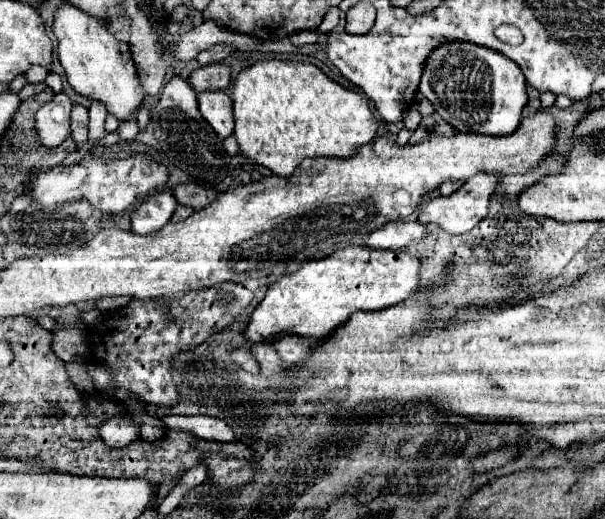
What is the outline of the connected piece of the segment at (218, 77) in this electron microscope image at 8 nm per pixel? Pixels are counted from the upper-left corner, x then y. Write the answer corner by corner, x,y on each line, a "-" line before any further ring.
222,63
204,65
204,67
194,69
188,81
190,81
190,85
194,87
196,93
220,91
220,89
226,89
228,83
230,83
230,69

